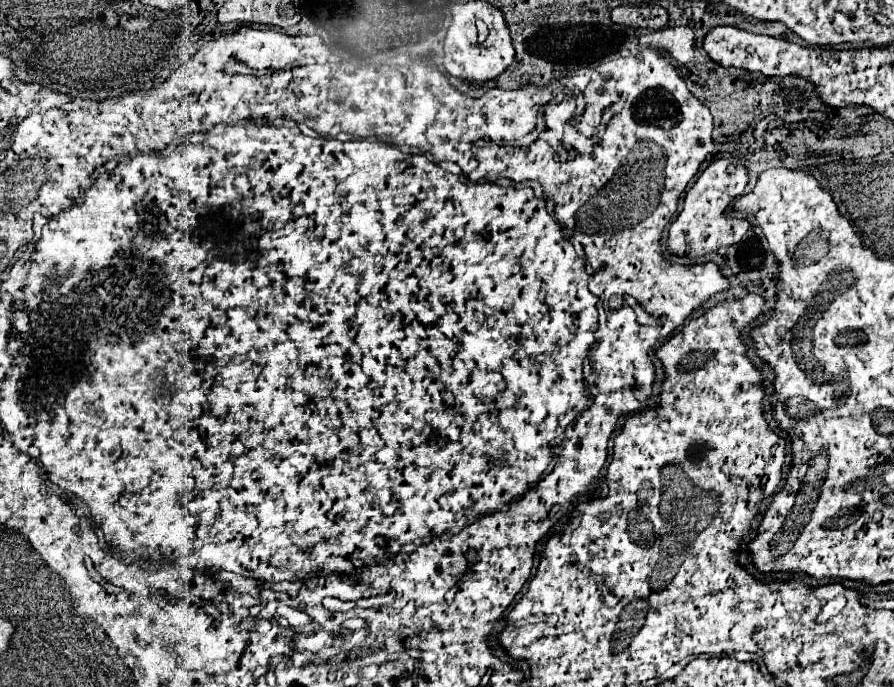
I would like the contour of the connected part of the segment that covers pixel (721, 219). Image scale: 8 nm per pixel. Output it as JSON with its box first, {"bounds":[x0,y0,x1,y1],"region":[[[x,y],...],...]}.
{"bounds":[668,158,750,256],"region":[[[736,158],[714,160],[698,178],[698,182],[688,190],[684,200],[684,210],[674,218],[668,230],[668,250],[676,256],[706,256],[718,252],[720,248],[734,246],[742,240],[750,224],[746,220],[734,220],[728,216],[730,204],[744,192],[748,184],[748,170]]]}

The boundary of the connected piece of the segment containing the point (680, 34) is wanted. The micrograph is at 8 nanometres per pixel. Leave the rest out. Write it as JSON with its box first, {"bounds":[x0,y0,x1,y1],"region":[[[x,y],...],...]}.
{"bounds":[640,26,694,62],"region":[[[668,26],[640,36],[640,46],[664,50],[678,62],[690,62],[694,58],[694,32],[688,26]]]}

